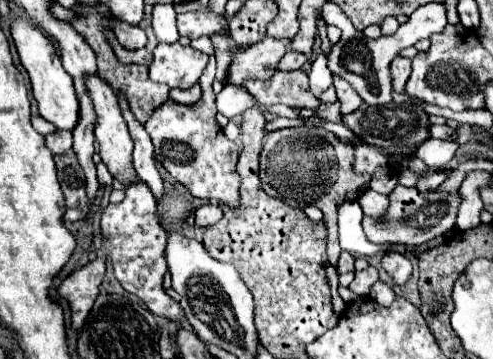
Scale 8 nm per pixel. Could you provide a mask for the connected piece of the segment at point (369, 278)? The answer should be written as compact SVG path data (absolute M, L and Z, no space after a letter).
M369 265L369 267L363 269L363 271L355 271L355 279L351 281L349 289L351 289L355 295L369 295L369 289L371 289L371 285L373 285L377 279L379 279L377 269Z

